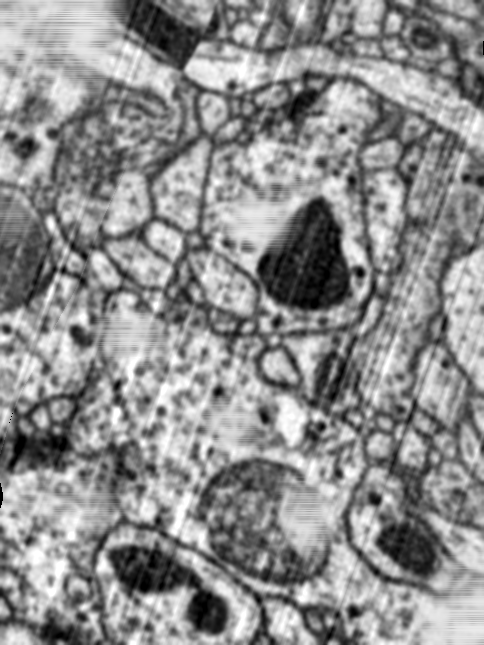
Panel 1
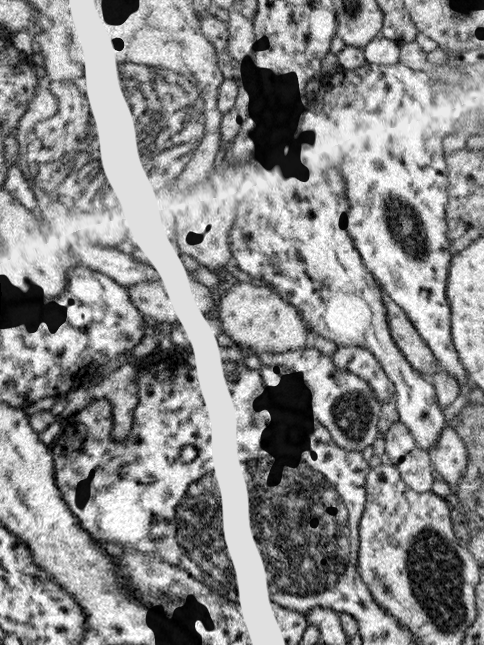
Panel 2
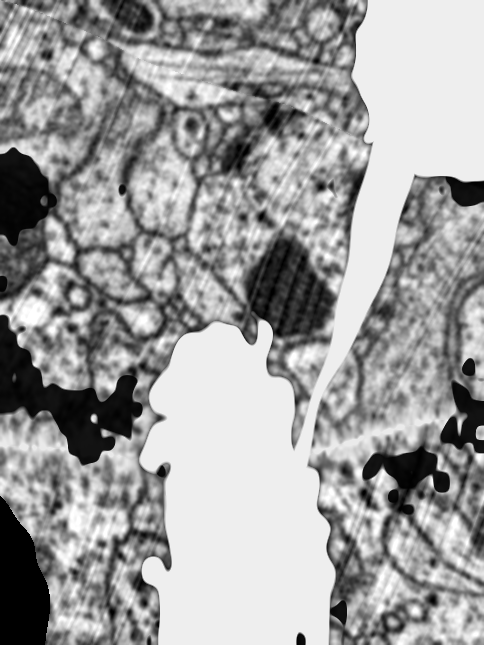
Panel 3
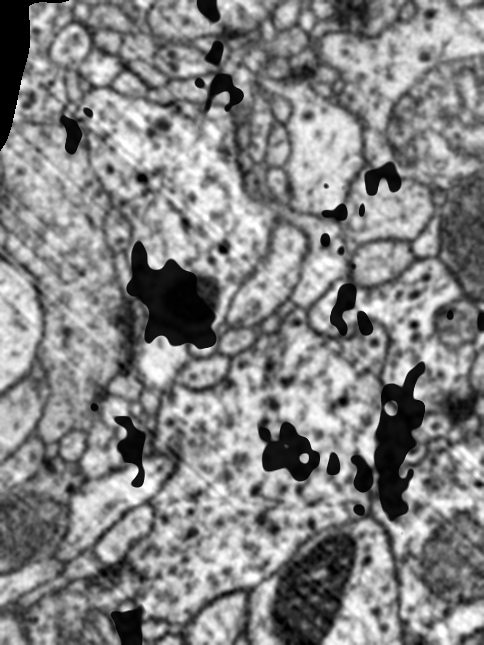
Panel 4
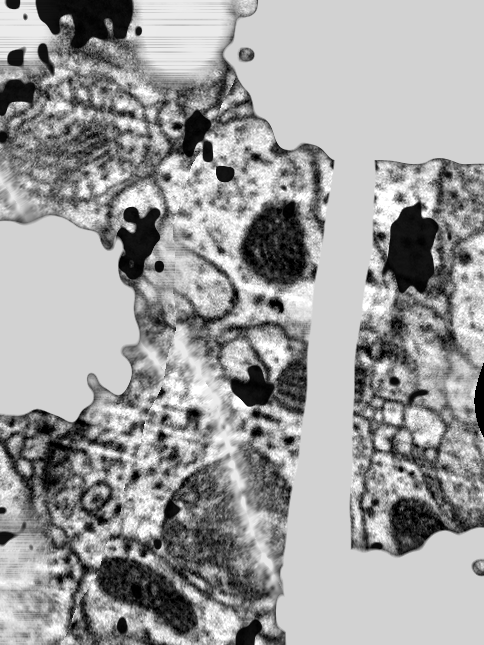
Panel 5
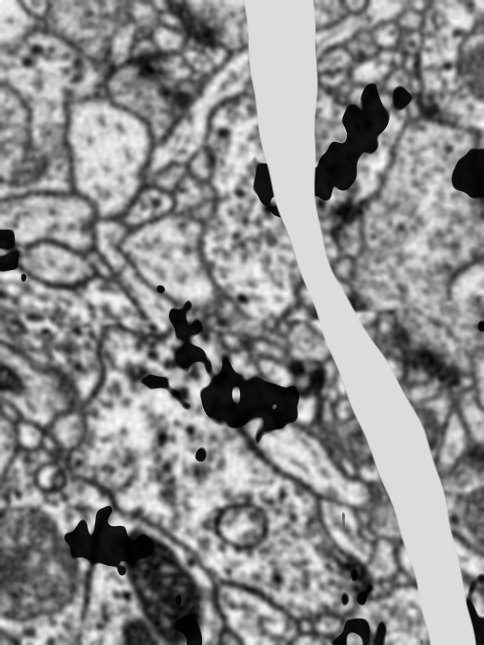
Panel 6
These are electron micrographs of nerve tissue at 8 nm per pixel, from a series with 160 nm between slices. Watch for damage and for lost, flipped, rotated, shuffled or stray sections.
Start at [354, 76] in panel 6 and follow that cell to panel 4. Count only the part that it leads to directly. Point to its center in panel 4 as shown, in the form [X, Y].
[101, 69]

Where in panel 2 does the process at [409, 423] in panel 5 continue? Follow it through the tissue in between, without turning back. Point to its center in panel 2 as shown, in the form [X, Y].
[447, 458]

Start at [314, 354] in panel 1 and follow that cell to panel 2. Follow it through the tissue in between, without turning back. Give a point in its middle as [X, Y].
[349, 409]

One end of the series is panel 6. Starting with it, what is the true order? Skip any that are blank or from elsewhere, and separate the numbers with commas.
6, 4, 3, 1, 5, 2

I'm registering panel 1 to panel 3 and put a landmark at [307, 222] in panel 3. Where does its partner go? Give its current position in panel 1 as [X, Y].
[331, 204]

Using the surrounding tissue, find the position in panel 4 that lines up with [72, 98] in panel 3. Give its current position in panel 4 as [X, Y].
[405, 93]

